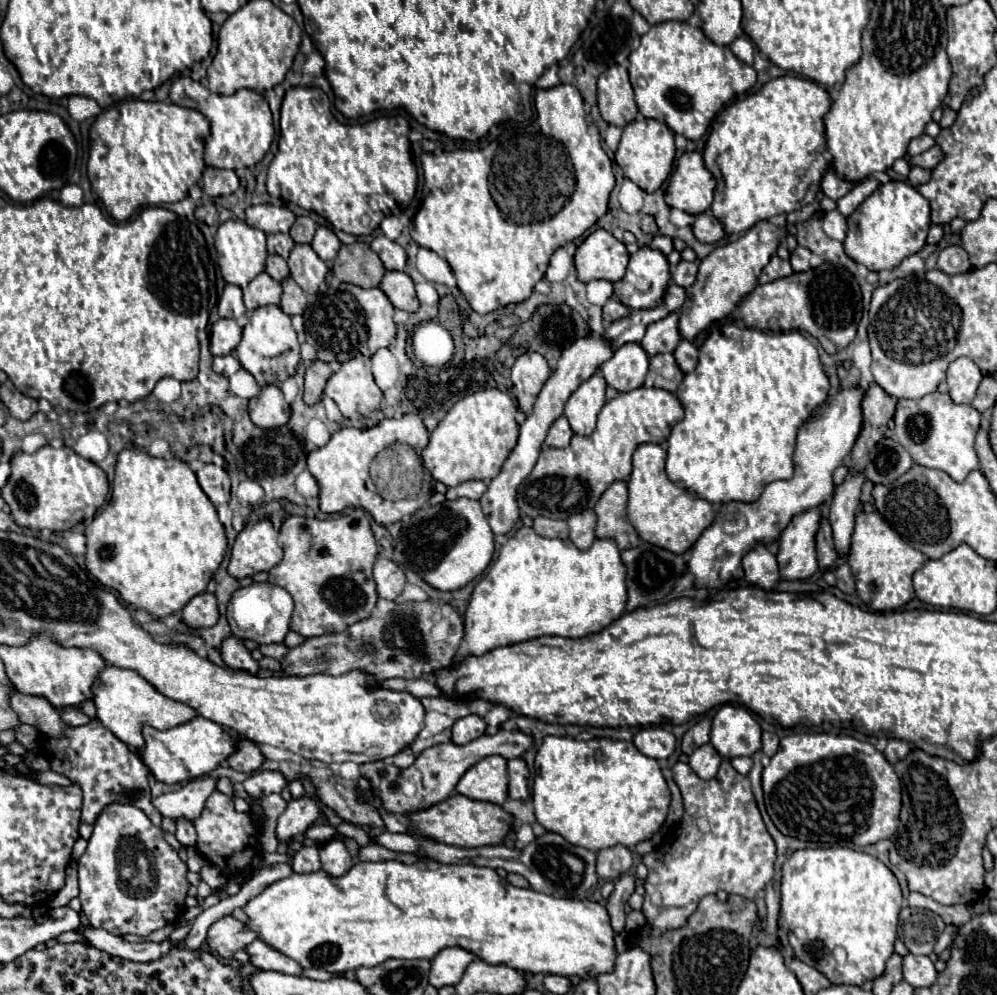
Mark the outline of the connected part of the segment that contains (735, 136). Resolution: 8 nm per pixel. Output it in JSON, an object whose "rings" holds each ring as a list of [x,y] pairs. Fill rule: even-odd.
{"rings":[[[781,76],[769,80],[757,94],[747,94],[731,102],[715,118],[703,150],[703,162],[717,180],[711,212],[717,220],[729,220],[729,234],[745,232],[759,220],[773,218],[777,214],[789,214],[815,200],[821,186],[821,176],[829,166],[825,158],[827,142],[823,126],[823,116],[829,112],[829,108],[831,98],[825,88],[813,80]],[[799,170],[807,172],[805,178],[797,178]]]}

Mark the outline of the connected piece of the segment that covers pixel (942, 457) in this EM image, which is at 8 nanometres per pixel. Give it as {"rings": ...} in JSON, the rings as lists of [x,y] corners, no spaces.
{"rings":[[[931,392],[919,400],[899,400],[893,420],[893,438],[911,454],[917,464],[943,470],[955,482],[963,482],[969,472],[979,468],[973,444],[981,418],[973,406],[955,404],[949,394]]]}

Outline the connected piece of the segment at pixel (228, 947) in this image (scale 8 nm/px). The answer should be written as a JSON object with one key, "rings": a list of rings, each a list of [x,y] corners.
{"rings":[[[225,916],[209,928],[205,944],[213,954],[221,958],[233,958],[235,950],[243,950],[255,938],[257,932],[245,928],[245,924],[233,916]]]}

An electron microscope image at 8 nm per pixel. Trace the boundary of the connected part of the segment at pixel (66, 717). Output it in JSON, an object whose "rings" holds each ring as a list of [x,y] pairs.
{"rings":[[[65,708],[65,710],[61,710],[61,720],[67,726],[83,726],[83,724],[89,722],[89,718],[79,708]]]}

